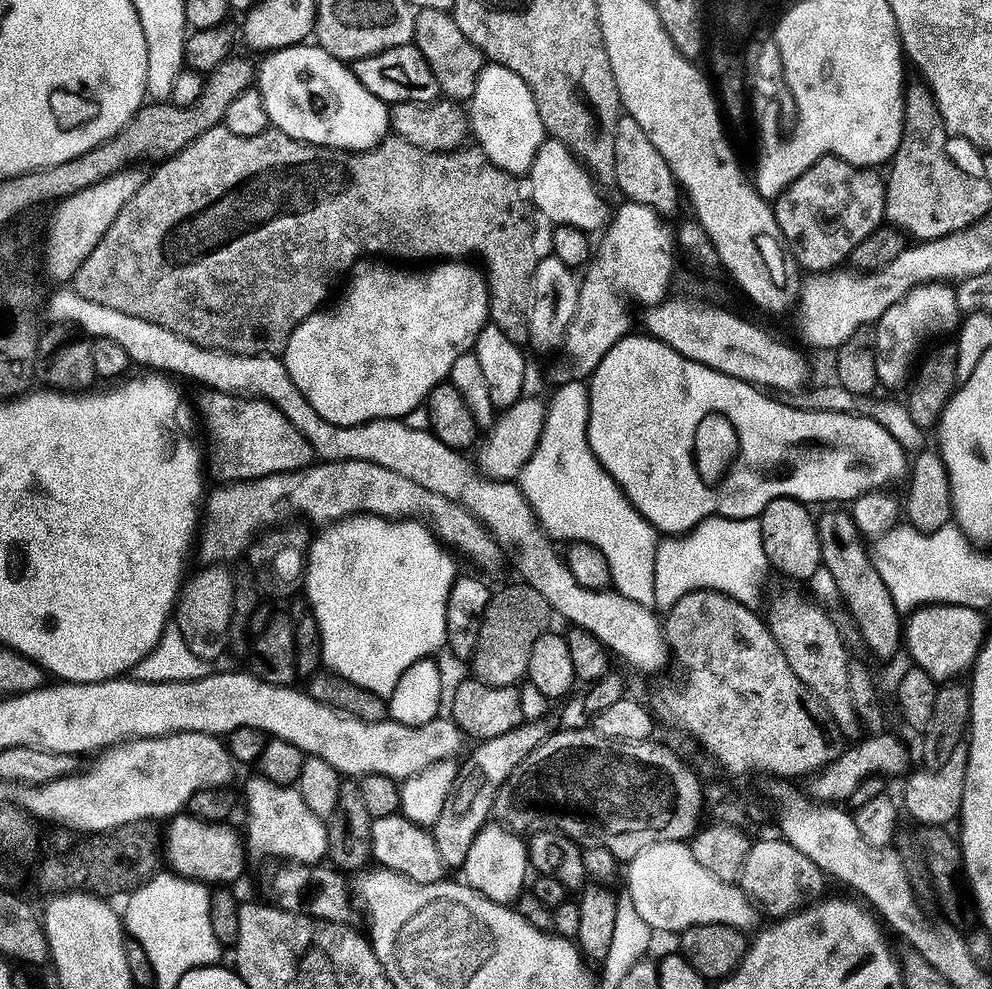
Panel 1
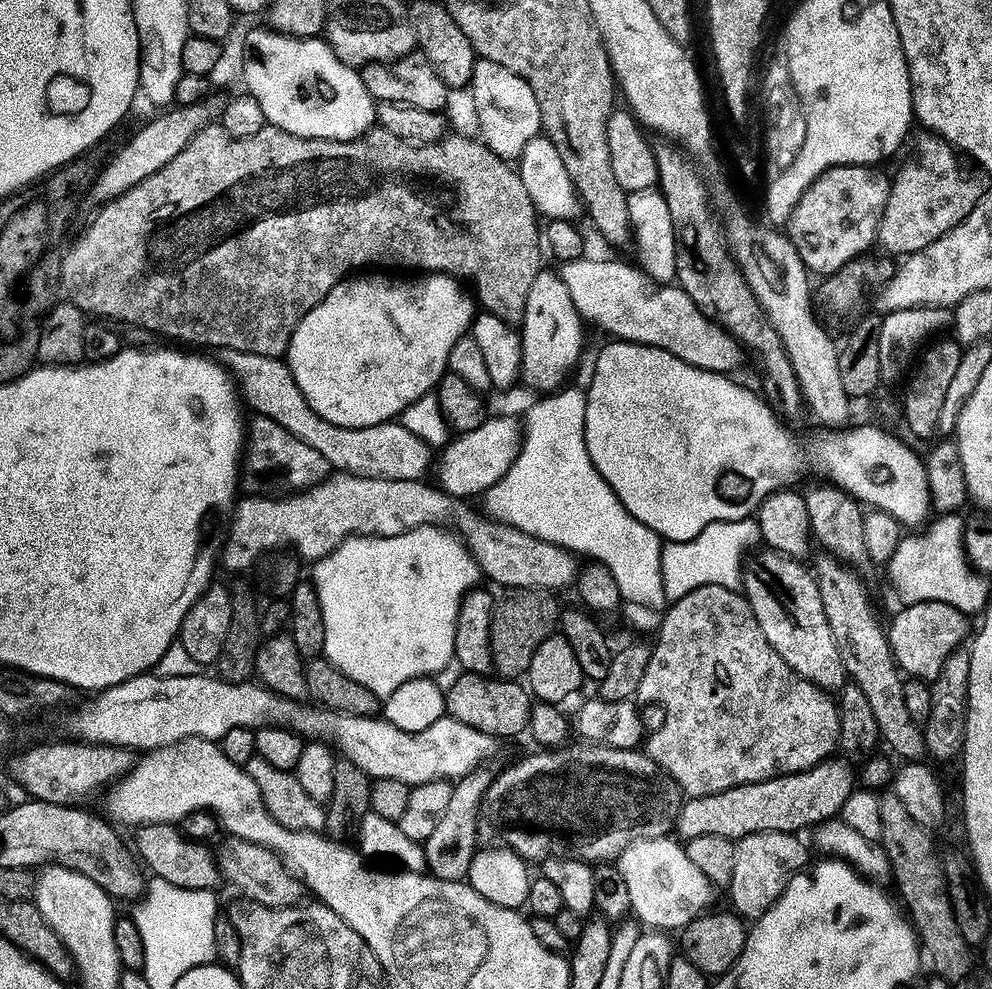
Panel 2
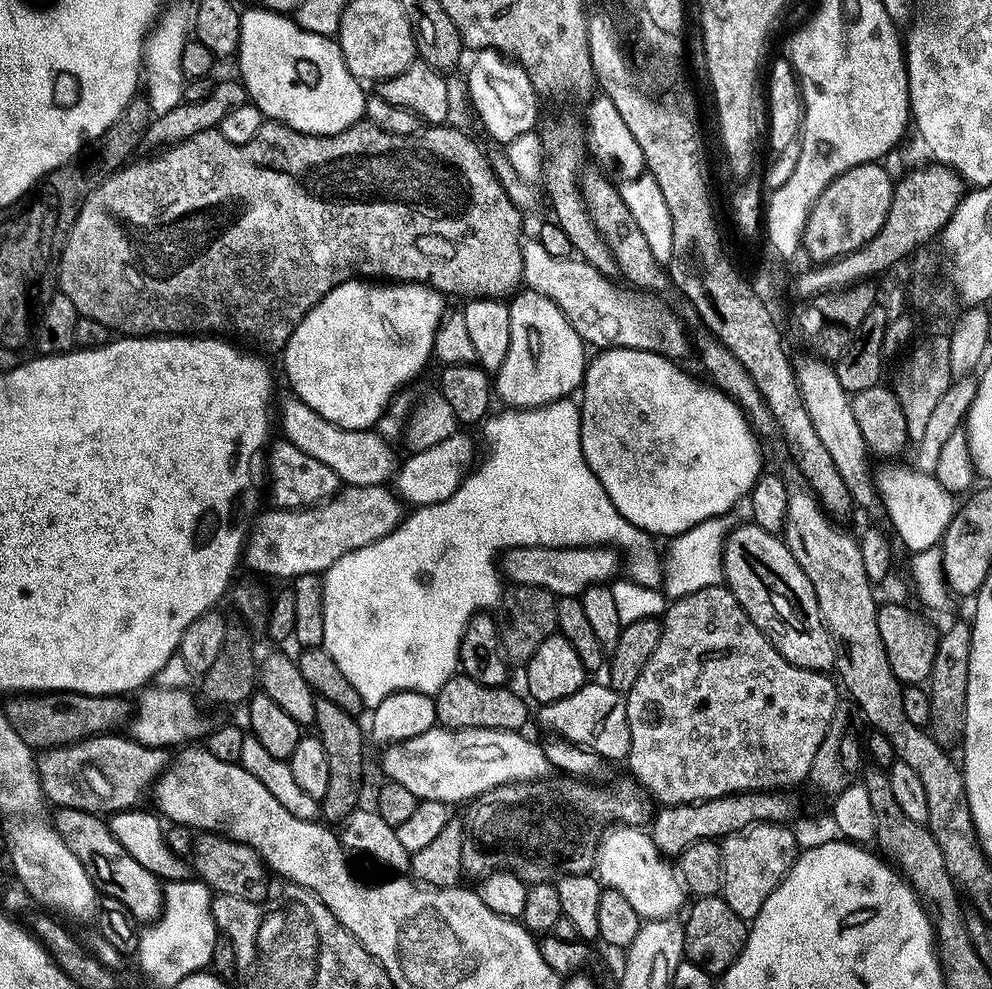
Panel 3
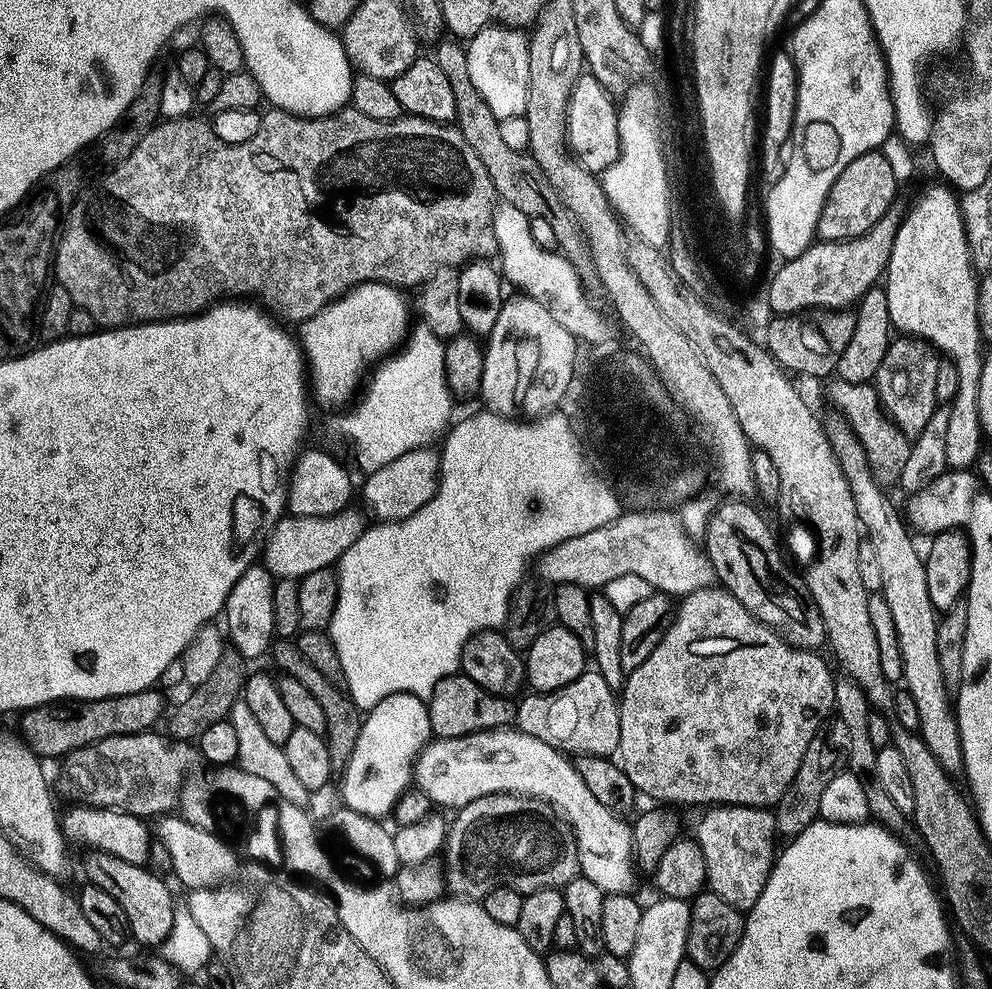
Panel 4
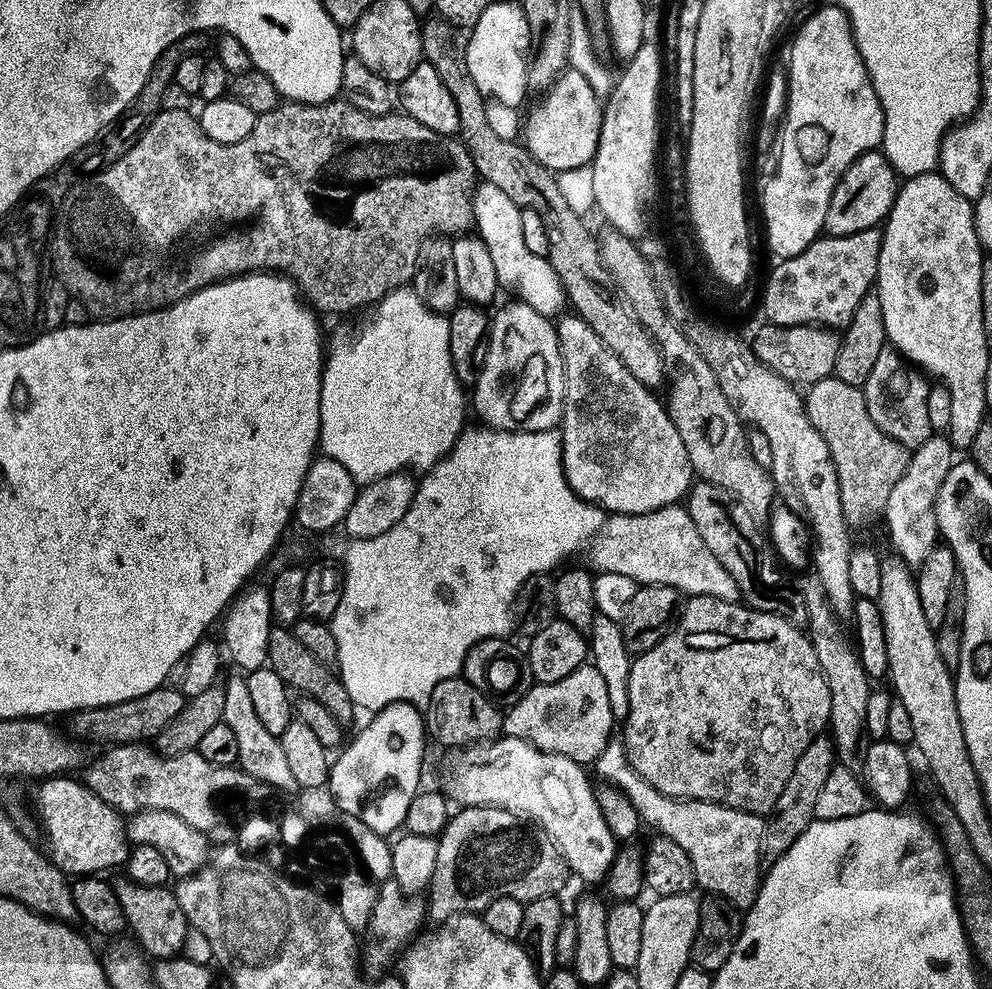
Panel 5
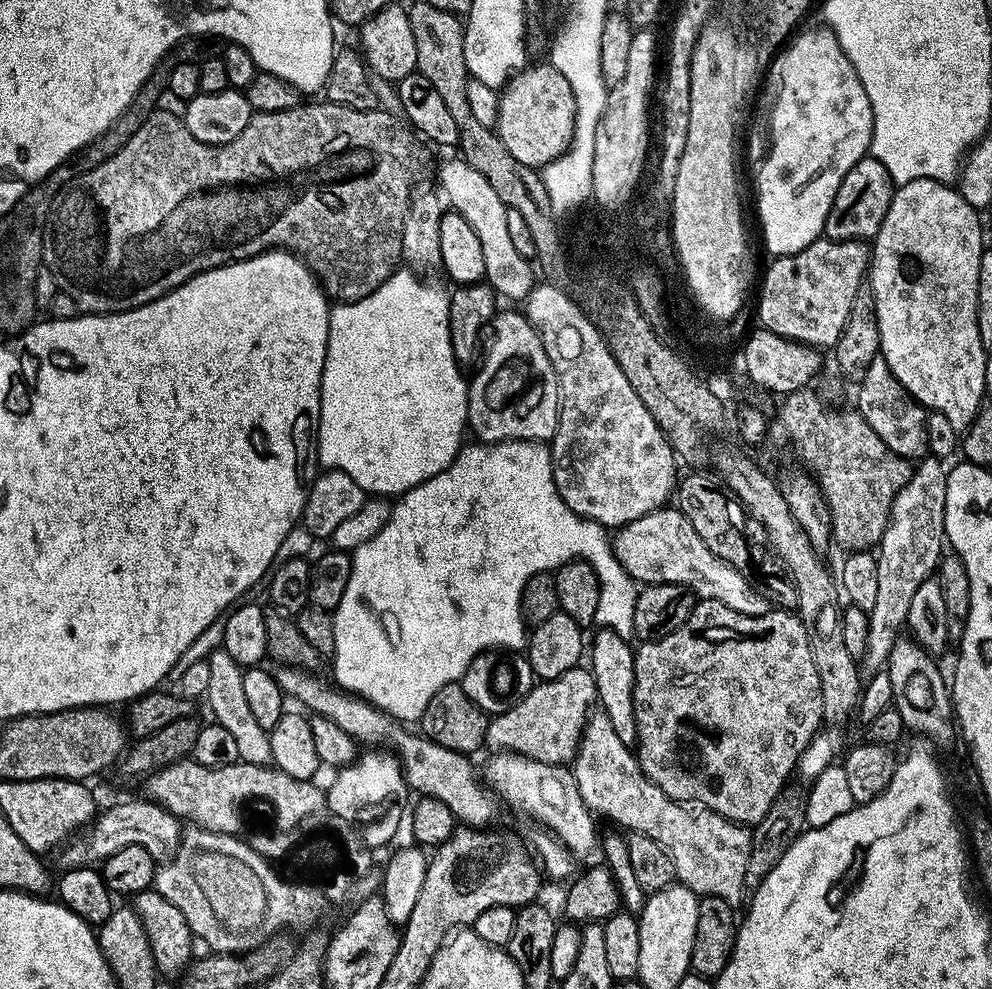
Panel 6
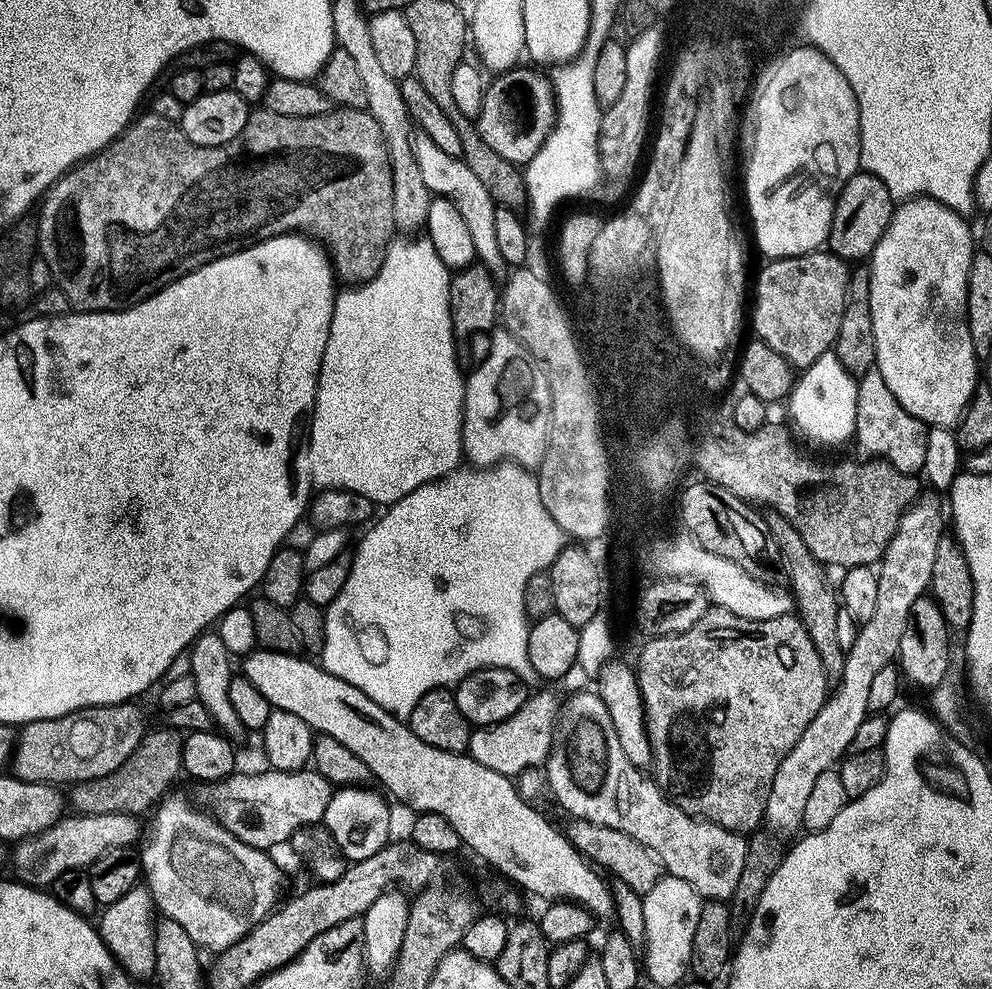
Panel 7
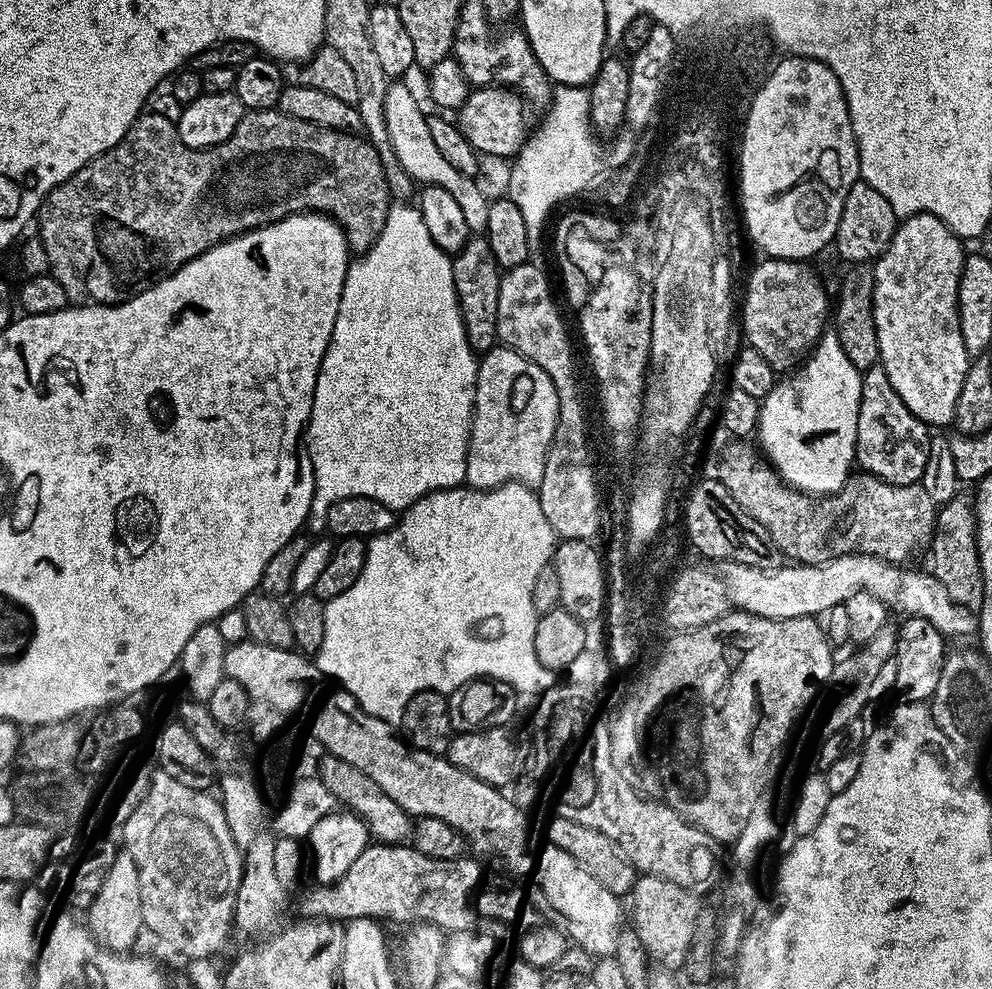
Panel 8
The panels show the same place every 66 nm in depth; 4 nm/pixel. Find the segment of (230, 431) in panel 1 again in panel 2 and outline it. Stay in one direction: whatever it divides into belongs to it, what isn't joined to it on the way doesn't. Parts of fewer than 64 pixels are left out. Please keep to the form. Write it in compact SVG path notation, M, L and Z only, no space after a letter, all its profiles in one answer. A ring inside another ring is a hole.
M259 414L251 417L246 428L246 447L242 457L243 463L256 476L265 476L268 480L277 480L285 484L288 490L303 490L320 484L333 471L332 464L314 450L314 446L306 446L302 438L294 438L290 430L278 426L270 418Z

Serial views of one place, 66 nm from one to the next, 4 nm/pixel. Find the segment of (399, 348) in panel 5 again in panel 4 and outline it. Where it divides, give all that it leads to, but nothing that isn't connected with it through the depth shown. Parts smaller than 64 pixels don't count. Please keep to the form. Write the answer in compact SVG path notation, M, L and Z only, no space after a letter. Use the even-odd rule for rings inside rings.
M425 326L413 327L399 351L375 365L374 371L367 377L366 387L359 393L360 401L358 396L355 403L351 405L352 413L337 418L337 434L348 436L349 442L353 444L352 452L356 455L357 462L365 468L365 473L377 471L380 467L401 457L402 454L406 454L407 451L435 445L447 433L450 421L453 419L454 401L446 386L444 346L445 341L434 335L430 329Z

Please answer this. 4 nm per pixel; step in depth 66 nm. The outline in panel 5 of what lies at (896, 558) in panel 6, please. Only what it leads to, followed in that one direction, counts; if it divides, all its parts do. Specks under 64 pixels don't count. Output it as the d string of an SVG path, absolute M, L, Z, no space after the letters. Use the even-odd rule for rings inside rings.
M933 434L922 446L911 449L906 466L906 474L898 482L894 482L894 490L890 490L890 498L886 498L886 506L882 520L888 523L888 540L897 557L909 566L919 566L938 546L940 527L936 521L936 499L938 490L942 490L942 482L946 482L946 474L950 474L954 463L954 449L951 439L944 434Z

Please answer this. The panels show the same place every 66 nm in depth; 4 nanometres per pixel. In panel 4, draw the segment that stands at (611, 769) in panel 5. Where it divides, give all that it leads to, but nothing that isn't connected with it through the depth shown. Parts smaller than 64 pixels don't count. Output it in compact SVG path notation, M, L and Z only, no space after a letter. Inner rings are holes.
M712 806L705 812L696 824L694 839L706 858L707 887L746 914L758 902L778 857L776 817L766 808Z

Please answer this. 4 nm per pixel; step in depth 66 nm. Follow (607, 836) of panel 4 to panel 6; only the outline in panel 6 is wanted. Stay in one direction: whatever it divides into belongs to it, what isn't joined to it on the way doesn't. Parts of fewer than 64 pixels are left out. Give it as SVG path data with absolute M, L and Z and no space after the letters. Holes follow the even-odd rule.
M497 751L489 758L484 772L482 768L482 780L514 811L525 812L538 823L545 824L543 827L560 841L573 857L584 856L592 847L597 847L598 835L596 836L596 824L592 821L595 820L593 813L584 805L584 799L580 797L575 783L569 779L563 767L528 760L525 756L515 756L512 752Z

